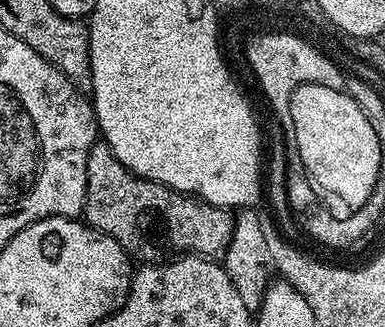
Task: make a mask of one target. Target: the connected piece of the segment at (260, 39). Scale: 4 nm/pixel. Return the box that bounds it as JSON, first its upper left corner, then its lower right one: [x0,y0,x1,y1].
[245,29,347,128]

